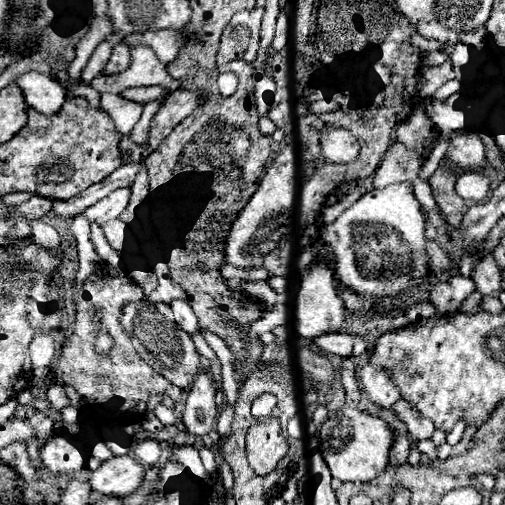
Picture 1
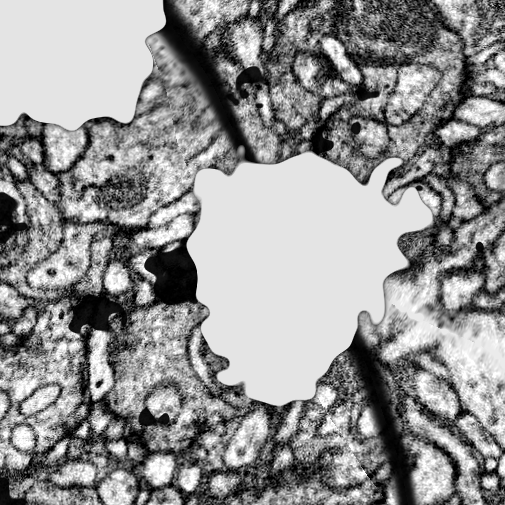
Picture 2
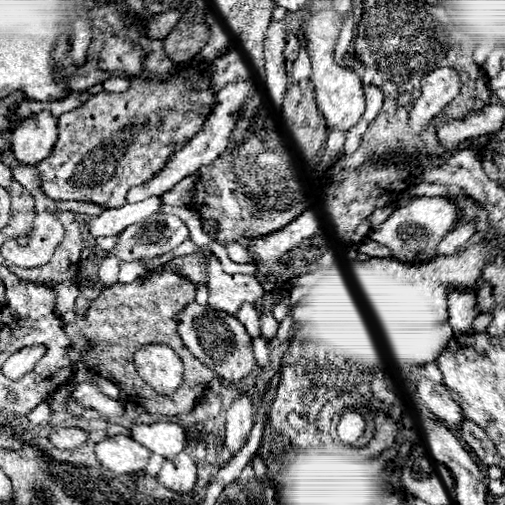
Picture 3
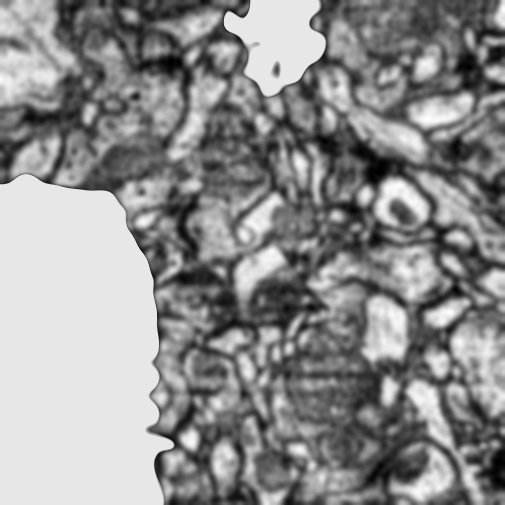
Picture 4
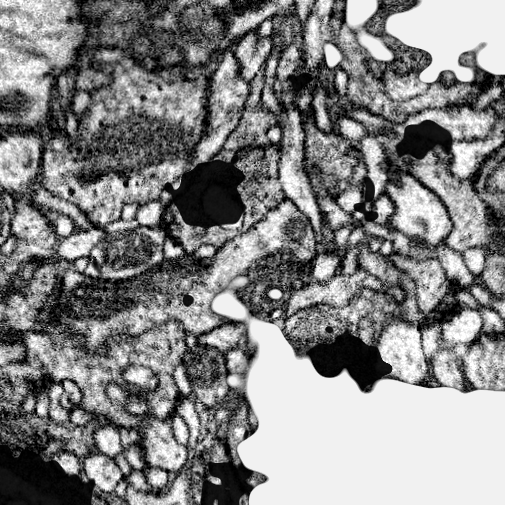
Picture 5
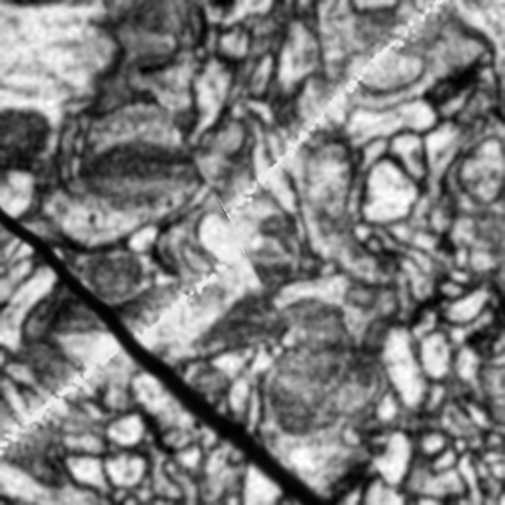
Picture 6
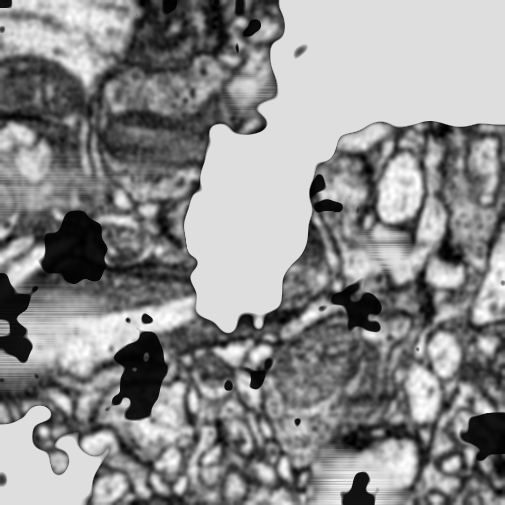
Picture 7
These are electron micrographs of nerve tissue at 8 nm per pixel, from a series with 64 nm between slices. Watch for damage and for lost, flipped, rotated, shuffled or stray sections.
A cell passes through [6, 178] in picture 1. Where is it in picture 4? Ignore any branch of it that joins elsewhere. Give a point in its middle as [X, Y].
[132, 160]

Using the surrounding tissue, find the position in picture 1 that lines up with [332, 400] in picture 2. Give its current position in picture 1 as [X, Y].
[271, 405]

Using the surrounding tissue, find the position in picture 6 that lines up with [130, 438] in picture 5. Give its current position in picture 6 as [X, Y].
[158, 426]

